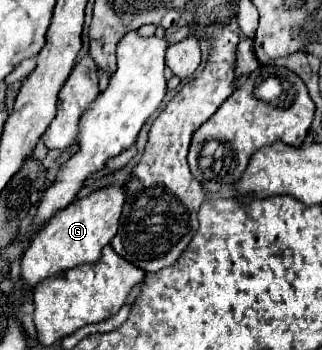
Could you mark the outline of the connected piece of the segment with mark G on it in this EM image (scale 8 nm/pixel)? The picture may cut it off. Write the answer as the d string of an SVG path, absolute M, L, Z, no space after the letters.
M104 187L98 189L84 199L70 203L66 209L56 213L32 239L30 247L24 251L20 261L20 279L24 283L24 295L34 291L34 287L52 277L66 273L78 265L98 263L102 255L102 247L112 241L118 229L118 219L124 205L124 189L122 187Z

